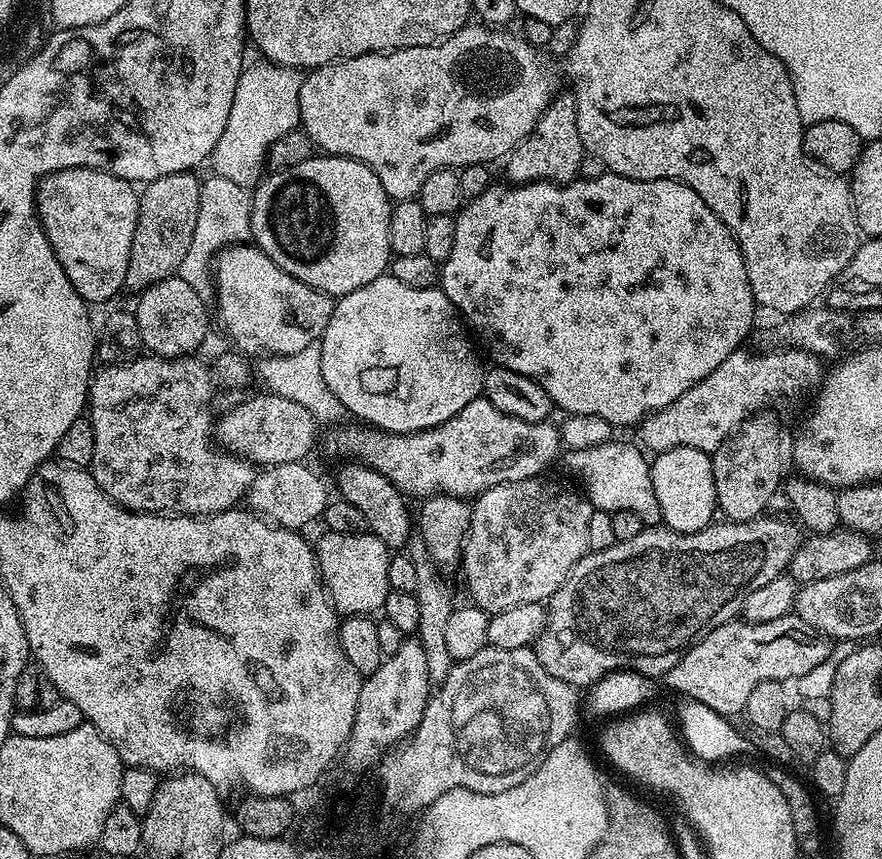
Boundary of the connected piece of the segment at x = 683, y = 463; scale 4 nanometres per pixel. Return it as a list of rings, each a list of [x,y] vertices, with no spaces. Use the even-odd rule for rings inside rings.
[[[693,448],[666,450],[655,453],[650,467],[652,469],[654,498],[658,498],[663,527],[673,528],[675,532],[701,532],[703,528],[707,528],[709,524],[713,523],[715,516],[712,515],[717,515],[718,509],[716,507],[716,491],[714,490],[712,457],[709,453]]]

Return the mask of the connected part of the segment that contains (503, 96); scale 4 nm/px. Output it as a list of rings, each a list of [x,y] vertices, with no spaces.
[[[469,22],[459,28],[453,36],[446,36],[443,40],[427,44],[427,46],[414,46],[413,48],[398,48],[385,53],[370,52],[366,56],[355,56],[349,60],[335,60],[321,68],[313,68],[304,76],[302,90],[300,91],[300,124],[302,131],[312,139],[313,145],[321,153],[334,156],[347,156],[349,160],[362,162],[382,182],[382,190],[386,190],[388,199],[398,200],[413,199],[419,193],[422,182],[430,178],[430,174],[439,168],[465,168],[467,164],[491,165],[492,160],[503,161],[511,154],[529,134],[536,128],[538,118],[554,99],[552,80],[544,73],[542,65],[536,61],[537,49],[533,48],[523,35],[516,36],[512,30],[501,30],[496,26],[485,26],[480,22]]]

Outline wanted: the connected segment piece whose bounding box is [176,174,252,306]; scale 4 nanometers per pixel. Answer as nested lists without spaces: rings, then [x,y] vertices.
[[[215,174],[201,181],[201,192],[198,202],[198,214],[192,243],[176,275],[180,280],[189,283],[206,305],[215,303],[215,281],[210,263],[221,249],[231,244],[247,243],[252,232],[252,202],[251,193],[236,182]]]

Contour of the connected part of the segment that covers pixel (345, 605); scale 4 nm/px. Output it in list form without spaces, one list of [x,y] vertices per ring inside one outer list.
[[[325,531],[320,541],[315,541],[314,551],[316,554],[316,567],[320,570],[320,578],[324,582],[328,599],[332,601],[333,608],[337,613],[344,616],[367,616],[376,614],[383,609],[389,594],[388,579],[386,578],[386,566],[390,550],[377,536],[368,532],[350,534],[338,534],[337,532]]]

